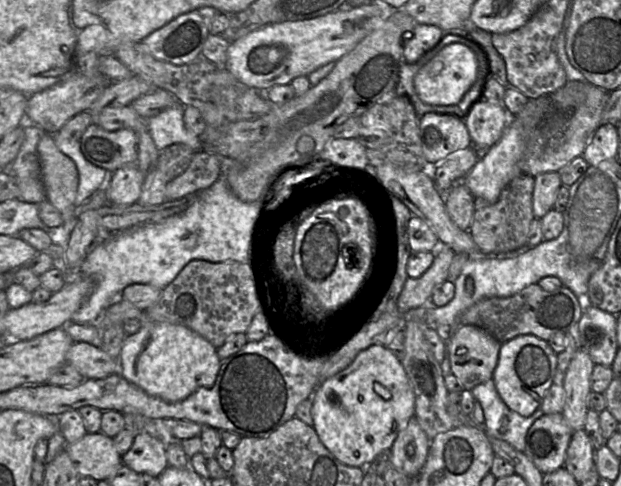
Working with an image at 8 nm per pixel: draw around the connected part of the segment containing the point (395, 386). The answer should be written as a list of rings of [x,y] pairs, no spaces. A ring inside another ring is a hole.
[[[372,345],[361,351],[353,362],[344,370],[321,383],[312,395],[311,415],[314,420],[314,429],[324,446],[343,464],[365,468],[375,457],[386,449],[391,449],[398,433],[404,424],[415,416],[415,395],[412,385],[401,361],[384,345]]]

